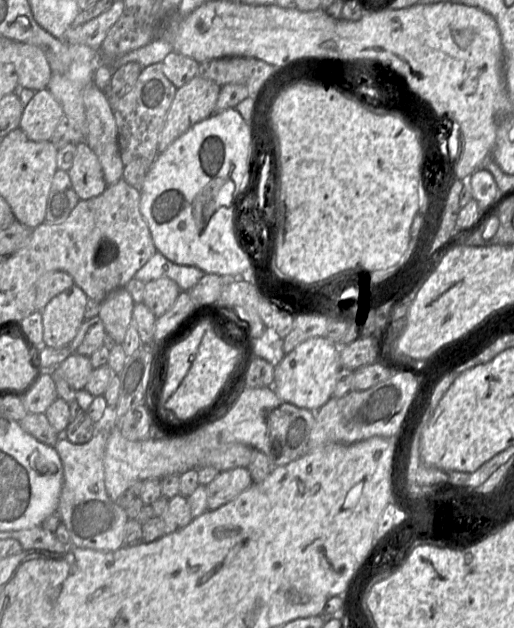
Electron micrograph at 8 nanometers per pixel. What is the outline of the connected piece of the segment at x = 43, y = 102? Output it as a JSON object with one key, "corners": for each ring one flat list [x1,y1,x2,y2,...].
{"corners":[[38,90,24,107,19,129,33,142,50,141,63,116,61,104,49,90]]}

